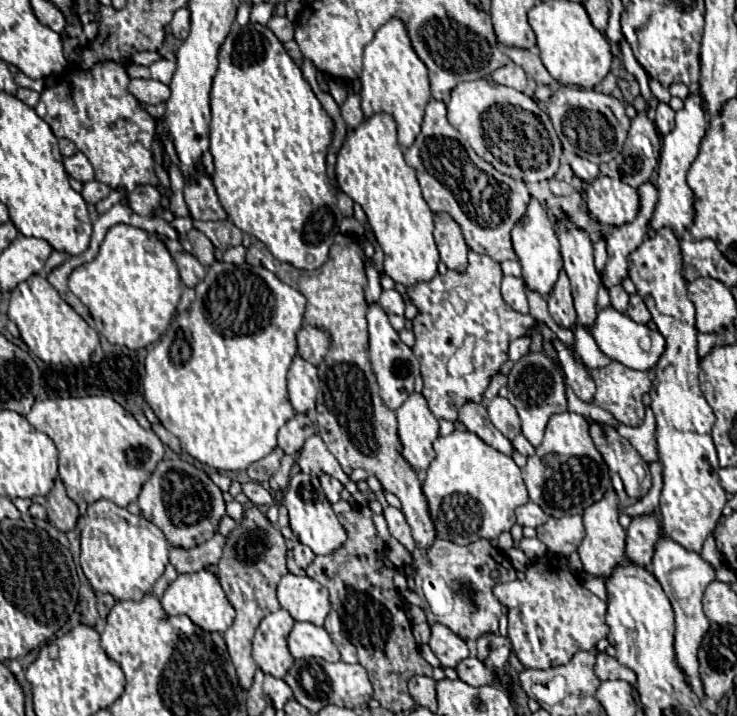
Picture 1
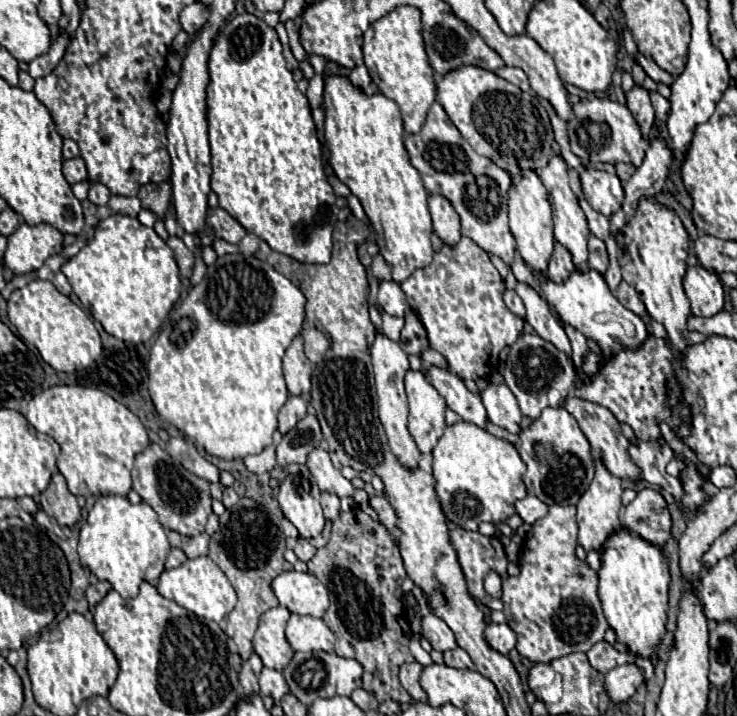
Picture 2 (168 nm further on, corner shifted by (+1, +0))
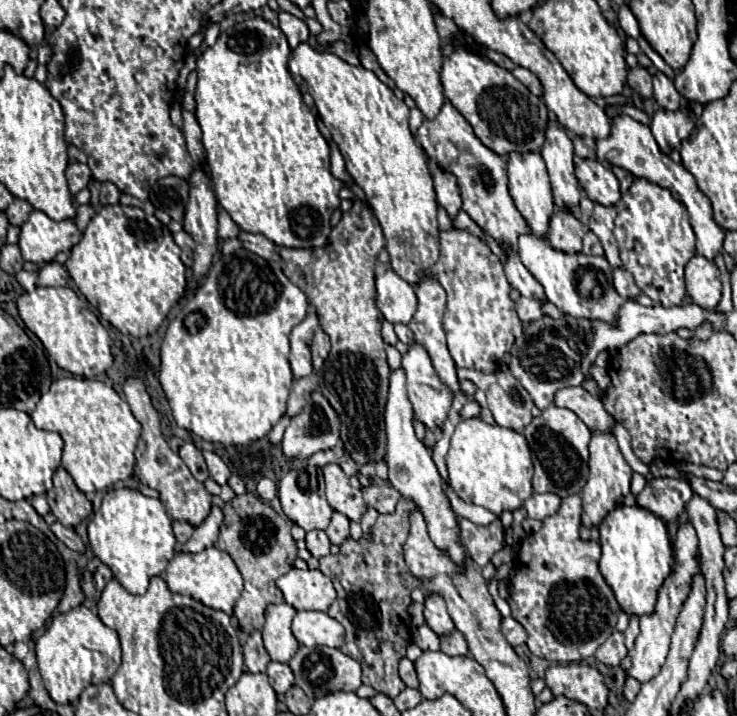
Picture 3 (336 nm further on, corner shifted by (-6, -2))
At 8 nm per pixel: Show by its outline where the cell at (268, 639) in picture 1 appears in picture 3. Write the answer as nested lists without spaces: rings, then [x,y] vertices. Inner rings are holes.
[[[272,604],[266,608],[266,624],[262,628],[262,638],[264,638],[264,646],[270,654],[270,658],[274,662],[288,662],[296,650],[298,650],[298,642],[290,630],[292,618],[294,618],[296,610],[288,604]]]

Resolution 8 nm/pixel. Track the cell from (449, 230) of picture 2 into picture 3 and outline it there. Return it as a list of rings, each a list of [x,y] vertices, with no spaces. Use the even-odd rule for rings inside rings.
[[[444,170],[434,172],[434,190],[436,190],[436,202],[440,208],[448,212],[448,216],[454,220],[456,214],[462,208],[460,190],[456,184],[456,178]]]

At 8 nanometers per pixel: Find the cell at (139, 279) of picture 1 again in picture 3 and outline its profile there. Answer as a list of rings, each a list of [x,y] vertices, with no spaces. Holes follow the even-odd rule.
[[[102,206],[90,220],[82,240],[72,248],[66,268],[84,298],[122,334],[134,338],[154,334],[186,290],[180,248],[154,218],[142,208]]]

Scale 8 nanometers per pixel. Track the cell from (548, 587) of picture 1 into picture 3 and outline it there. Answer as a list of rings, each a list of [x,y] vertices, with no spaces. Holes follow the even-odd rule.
[[[580,496],[562,500],[558,512],[542,520],[542,528],[524,538],[508,604],[512,618],[518,620],[528,634],[528,648],[534,656],[550,662],[580,662],[594,656],[596,648],[616,630],[620,606],[604,582],[598,560],[600,546],[580,540]]]

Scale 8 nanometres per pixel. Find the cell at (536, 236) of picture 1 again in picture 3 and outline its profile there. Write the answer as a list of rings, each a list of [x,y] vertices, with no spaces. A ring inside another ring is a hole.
[[[512,152],[508,156],[508,178],[510,178],[510,196],[512,196],[518,212],[524,216],[530,232],[540,234],[540,238],[546,238],[548,218],[552,218],[556,206],[552,200],[550,180],[548,180],[548,172],[546,172],[542,156],[536,152],[528,152],[528,154]]]

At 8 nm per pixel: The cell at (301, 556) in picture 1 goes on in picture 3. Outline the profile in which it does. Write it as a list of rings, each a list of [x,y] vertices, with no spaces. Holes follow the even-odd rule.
[[[312,530],[306,534],[306,548],[314,558],[322,558],[326,554],[330,554],[330,540],[326,536],[326,532],[322,530]]]

